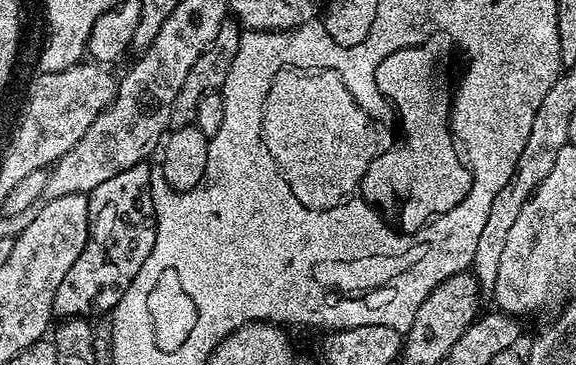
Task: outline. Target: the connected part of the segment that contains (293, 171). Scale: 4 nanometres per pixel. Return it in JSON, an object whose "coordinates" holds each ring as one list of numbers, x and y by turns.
{"coordinates":[[286,66,274,78,262,110,262,138,268,157,276,163,277,173,286,182,286,186,290,186,290,194,294,194,298,202,309,206,339,204,348,198,346,190,354,190,357,187,352,164,346,164,346,160,338,160,340,148,334,148,334,118,342,118,342,112,351,110,354,105,343,91,335,92,334,89,320,84,324,76,325,73,320,70,309,70,304,66]]}

